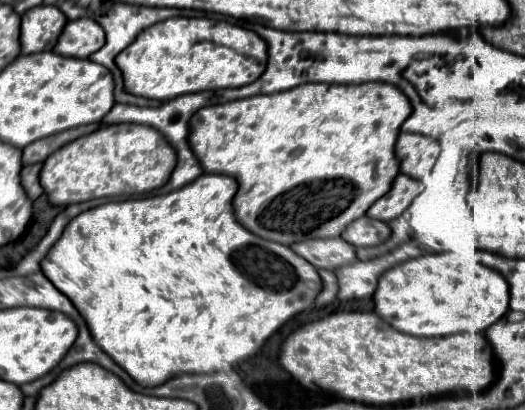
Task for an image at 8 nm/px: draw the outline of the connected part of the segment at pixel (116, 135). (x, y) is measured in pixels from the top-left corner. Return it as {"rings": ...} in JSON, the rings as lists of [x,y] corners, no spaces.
{"rings":[[[120,123],[106,125],[52,153],[44,161],[40,183],[52,205],[72,205],[100,197],[150,193],[168,183],[174,167],[176,151],[164,135],[148,125]]]}

